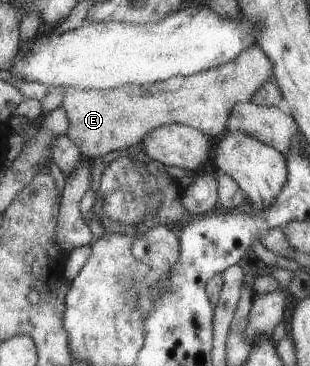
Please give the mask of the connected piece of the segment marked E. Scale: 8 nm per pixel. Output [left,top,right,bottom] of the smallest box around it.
[59,45,273,160]

